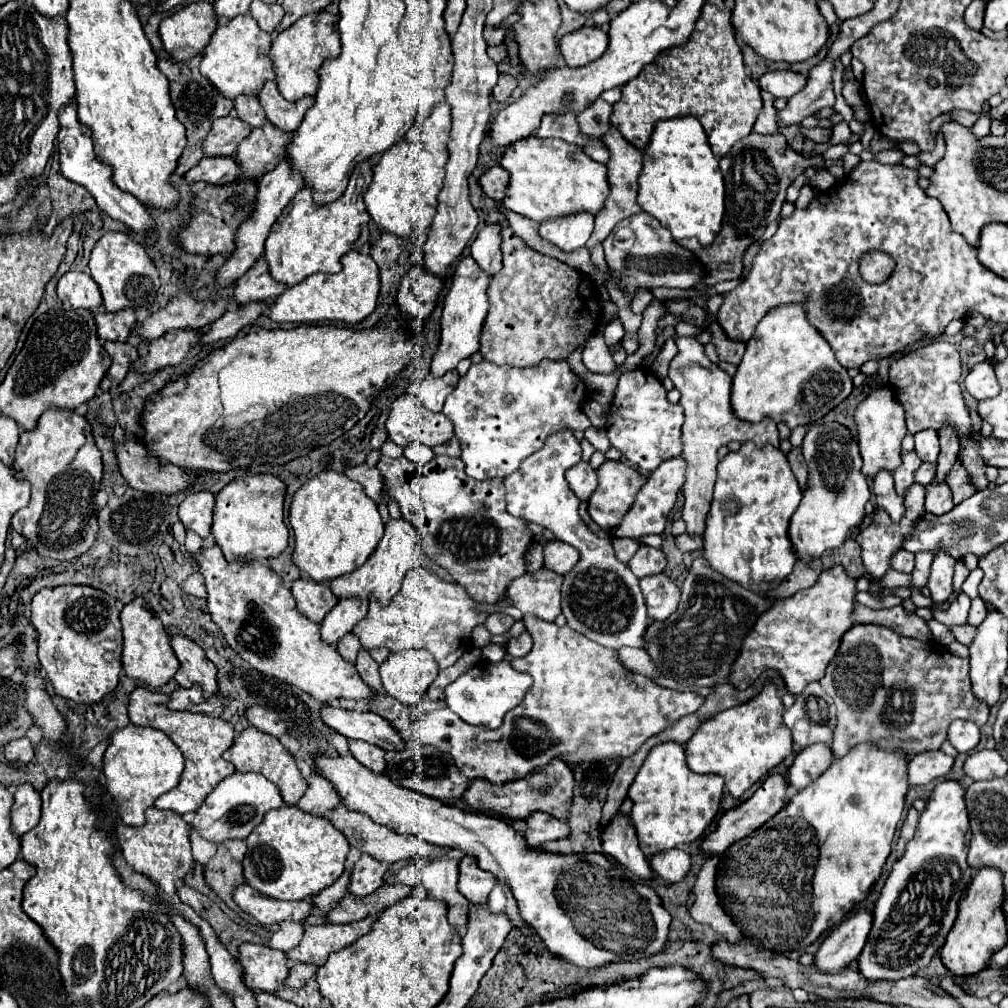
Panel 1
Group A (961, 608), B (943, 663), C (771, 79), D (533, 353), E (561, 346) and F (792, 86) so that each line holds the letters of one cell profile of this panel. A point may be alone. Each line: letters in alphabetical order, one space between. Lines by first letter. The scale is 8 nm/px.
A
B
C F
D E

